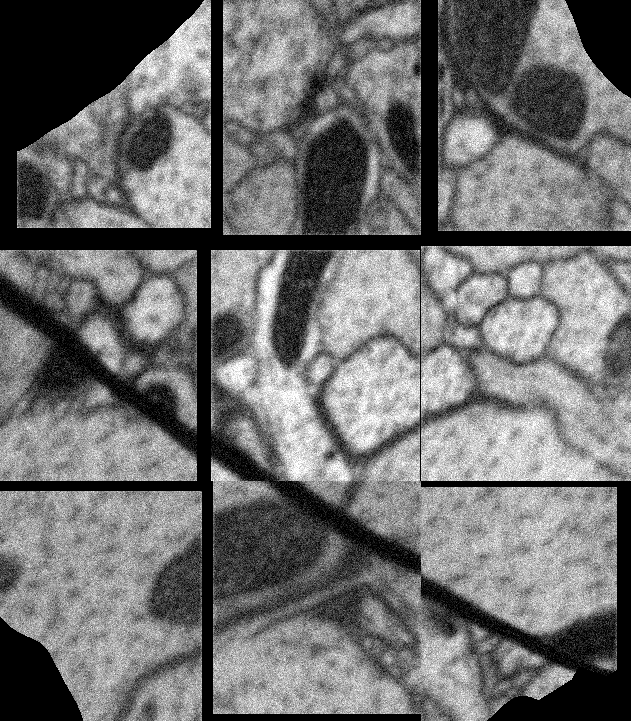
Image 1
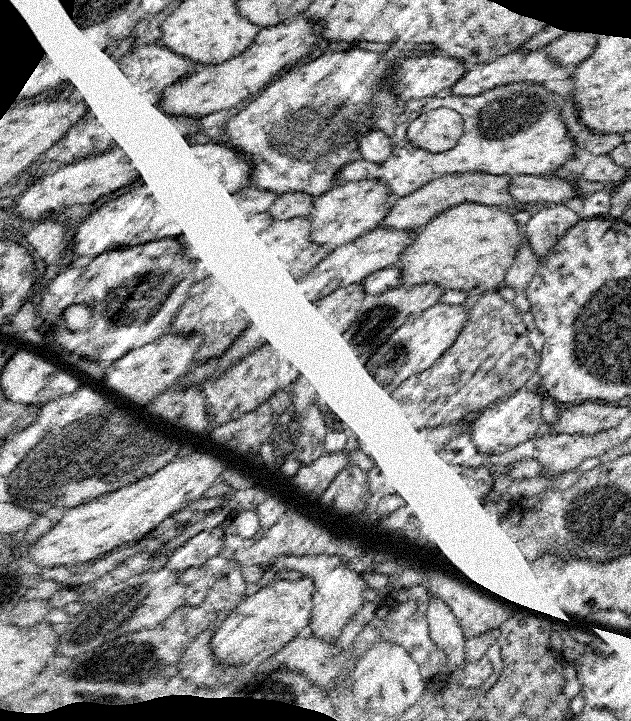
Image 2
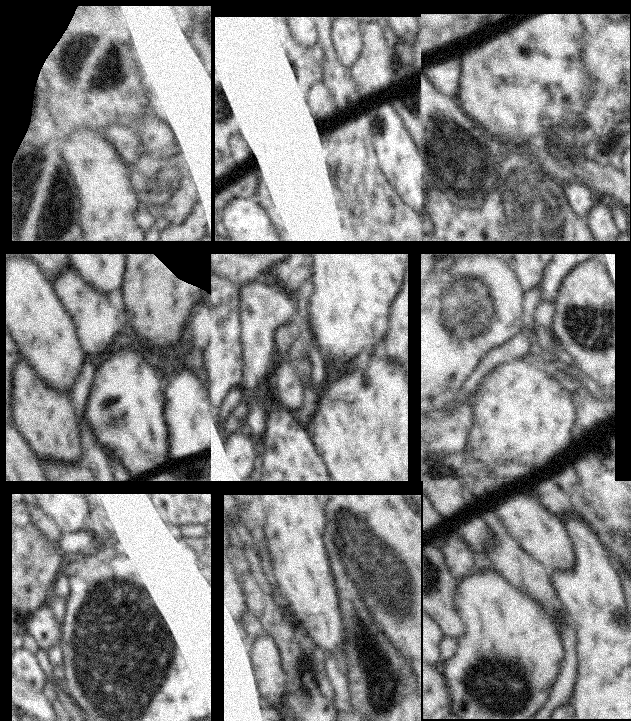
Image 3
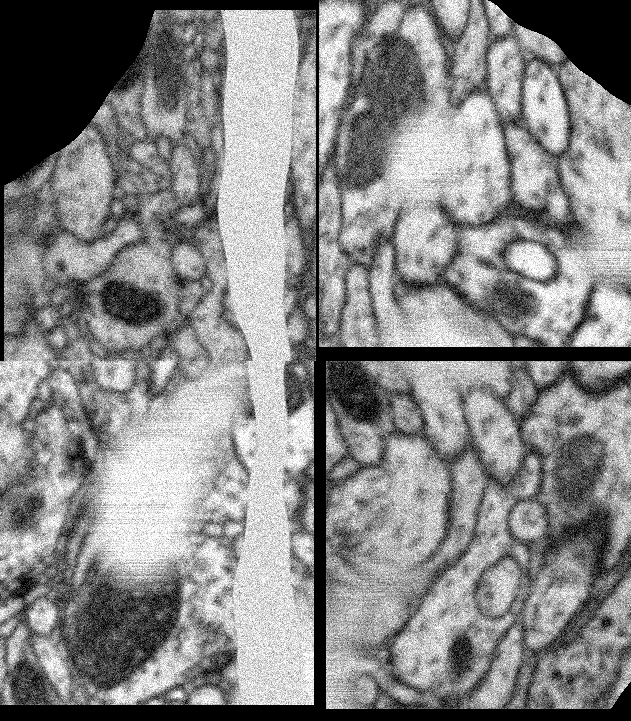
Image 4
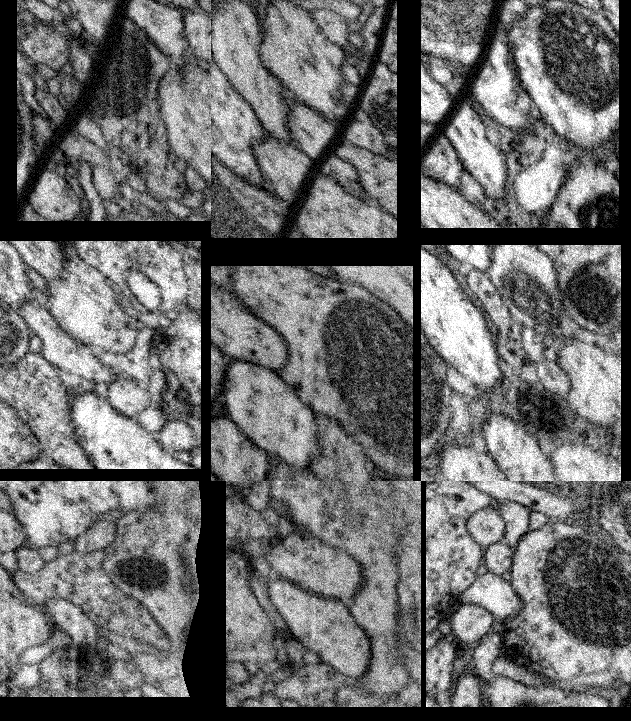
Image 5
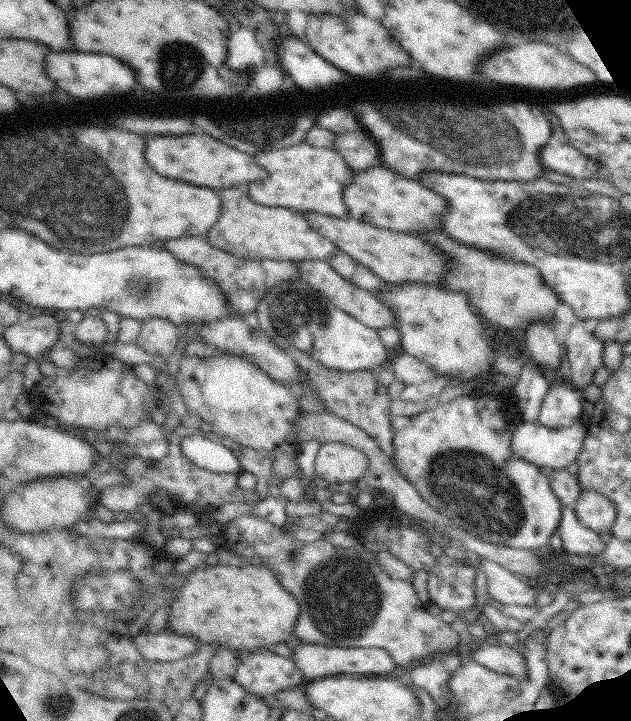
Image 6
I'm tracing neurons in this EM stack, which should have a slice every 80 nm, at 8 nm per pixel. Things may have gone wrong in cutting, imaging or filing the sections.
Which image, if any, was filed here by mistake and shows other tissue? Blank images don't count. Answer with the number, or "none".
1

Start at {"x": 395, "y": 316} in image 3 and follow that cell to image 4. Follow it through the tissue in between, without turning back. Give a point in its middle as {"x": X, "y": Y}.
{"x": 491, "y": 698}

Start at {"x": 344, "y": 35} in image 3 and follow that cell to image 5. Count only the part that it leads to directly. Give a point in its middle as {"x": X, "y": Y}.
{"x": 128, "y": 397}

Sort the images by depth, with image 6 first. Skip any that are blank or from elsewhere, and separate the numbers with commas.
6, 5, 2, 4, 3

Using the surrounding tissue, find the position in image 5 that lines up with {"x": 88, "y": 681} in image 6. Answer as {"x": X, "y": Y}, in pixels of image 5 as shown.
{"x": 156, "y": 639}

